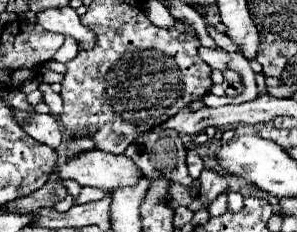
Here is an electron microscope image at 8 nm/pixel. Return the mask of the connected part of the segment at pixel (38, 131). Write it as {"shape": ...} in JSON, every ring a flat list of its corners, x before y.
{"shape":[[16,111,16,121,38,143,44,143,44,145,48,145,52,149,60,147,60,143,62,143,62,129,60,129,56,117,52,117,50,113,46,113,46,115,34,113,34,115,30,115,24,121,24,111]]}

